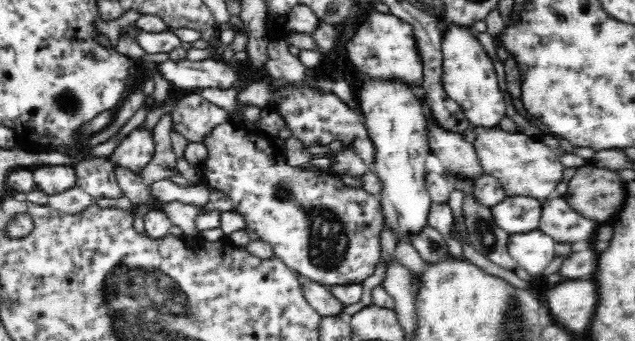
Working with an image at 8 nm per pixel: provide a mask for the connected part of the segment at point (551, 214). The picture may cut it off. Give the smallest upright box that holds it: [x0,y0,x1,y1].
[539,196,602,249]

